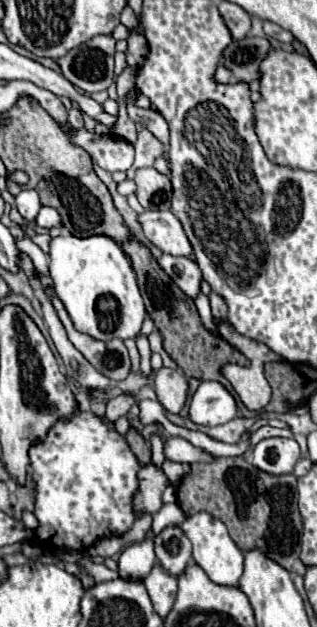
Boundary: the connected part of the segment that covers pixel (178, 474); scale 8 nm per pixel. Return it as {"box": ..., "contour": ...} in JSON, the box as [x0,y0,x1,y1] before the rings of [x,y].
{"box":[164,462,190,486],"contour":[[[164,462],[164,474],[168,476],[168,480],[176,486],[178,478],[182,478],[182,474],[186,474],[186,470],[190,470],[190,464],[176,464],[176,462]]]}

